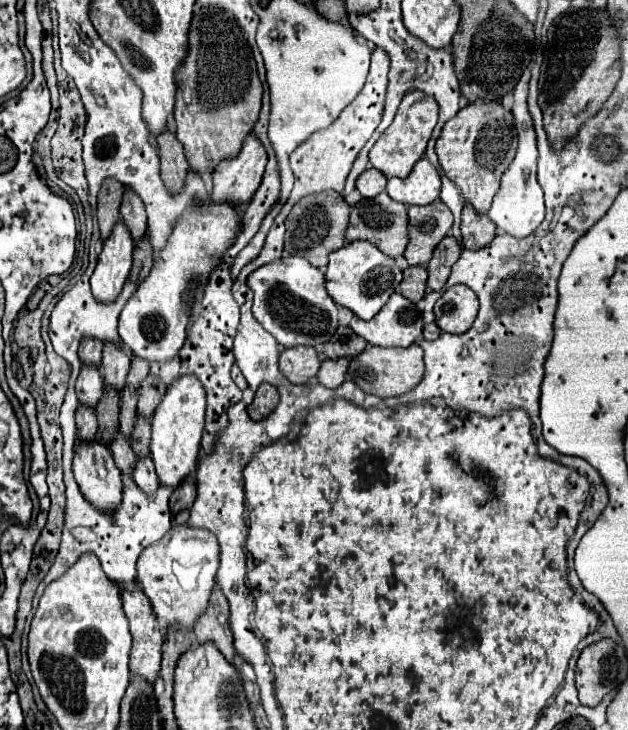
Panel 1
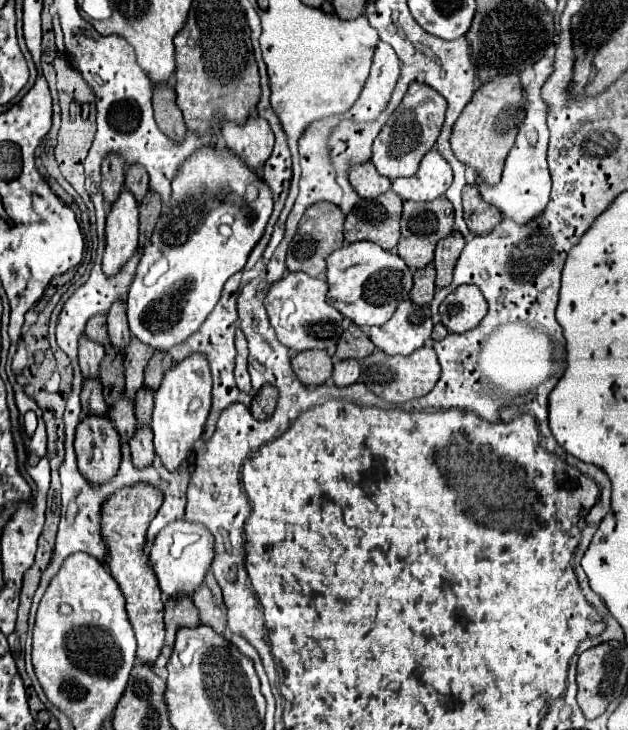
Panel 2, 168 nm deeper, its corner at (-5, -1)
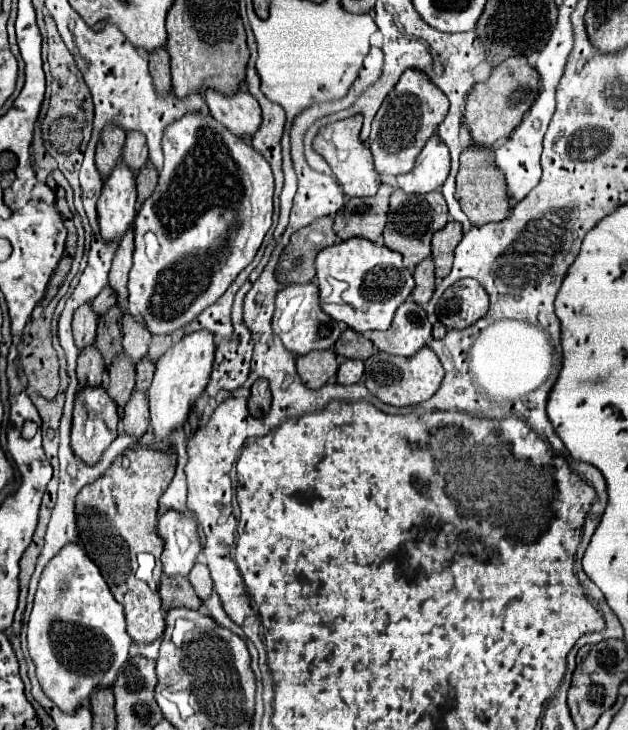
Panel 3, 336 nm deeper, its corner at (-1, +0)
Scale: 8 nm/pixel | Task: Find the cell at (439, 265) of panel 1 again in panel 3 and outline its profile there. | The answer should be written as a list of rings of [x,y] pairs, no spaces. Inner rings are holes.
[[[449,221],[443,229],[439,229],[433,235],[431,249],[433,249],[437,279],[443,279],[449,275],[451,265],[453,265],[453,251],[459,245],[461,237],[463,237],[463,231],[461,231],[461,225],[457,221]]]

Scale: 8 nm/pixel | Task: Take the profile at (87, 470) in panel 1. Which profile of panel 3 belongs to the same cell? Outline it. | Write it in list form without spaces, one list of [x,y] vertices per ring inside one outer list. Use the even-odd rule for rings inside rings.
[[[103,385],[83,387],[75,397],[75,409],[73,409],[73,427],[71,427],[73,453],[77,457],[81,457],[87,465],[95,465],[95,461],[99,461],[101,453],[117,437],[117,425],[119,425],[117,405],[109,397],[109,393],[103,389]]]

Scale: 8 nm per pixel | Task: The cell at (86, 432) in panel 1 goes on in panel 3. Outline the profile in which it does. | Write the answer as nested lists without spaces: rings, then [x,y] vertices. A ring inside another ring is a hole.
[[[95,345],[85,347],[79,353],[77,359],[77,377],[79,377],[79,385],[87,387],[87,385],[101,385],[101,375],[105,371],[103,365],[103,357],[99,353],[99,349]]]

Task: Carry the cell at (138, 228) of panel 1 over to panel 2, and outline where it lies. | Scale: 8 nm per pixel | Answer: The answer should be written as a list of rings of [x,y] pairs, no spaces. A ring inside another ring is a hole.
[[[131,166],[125,174],[125,188],[135,196],[137,202],[141,202],[149,190],[147,186],[147,172],[139,166]]]

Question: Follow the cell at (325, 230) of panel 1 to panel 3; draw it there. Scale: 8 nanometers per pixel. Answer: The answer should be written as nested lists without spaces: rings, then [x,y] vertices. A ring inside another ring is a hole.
[[[319,217],[311,225],[295,231],[289,245],[283,249],[275,277],[285,287],[291,283],[309,283],[315,277],[315,255],[319,249],[335,245],[333,219]],[[281,265],[281,267],[279,267]]]

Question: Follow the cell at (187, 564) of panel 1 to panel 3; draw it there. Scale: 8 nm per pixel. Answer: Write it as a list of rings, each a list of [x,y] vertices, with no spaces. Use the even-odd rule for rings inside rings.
[[[169,509],[159,517],[159,535],[165,541],[161,555],[163,573],[167,577],[187,577],[201,553],[197,523],[185,513]]]

